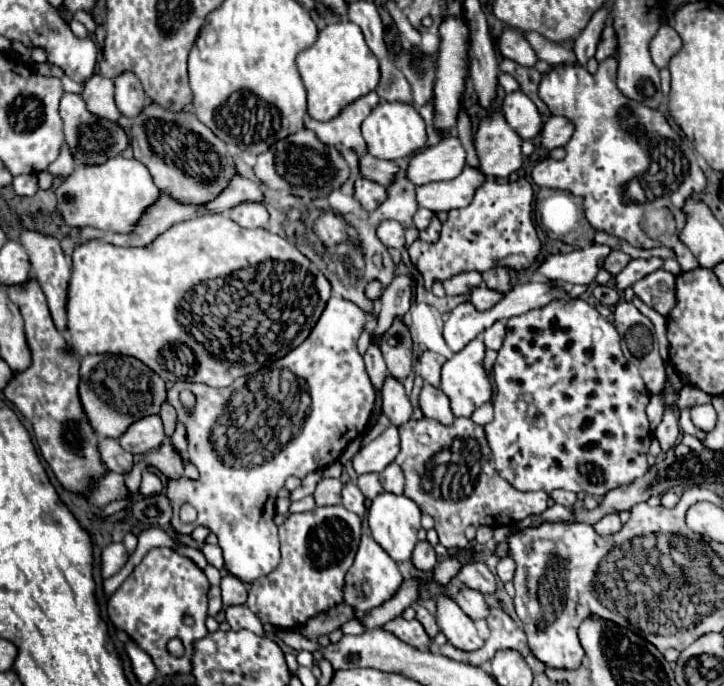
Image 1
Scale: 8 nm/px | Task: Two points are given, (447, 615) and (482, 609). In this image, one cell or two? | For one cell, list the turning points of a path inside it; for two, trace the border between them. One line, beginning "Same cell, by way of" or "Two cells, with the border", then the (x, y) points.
Two cells, with the border (455, 600), (460, 609), (470, 619), (474, 620)

